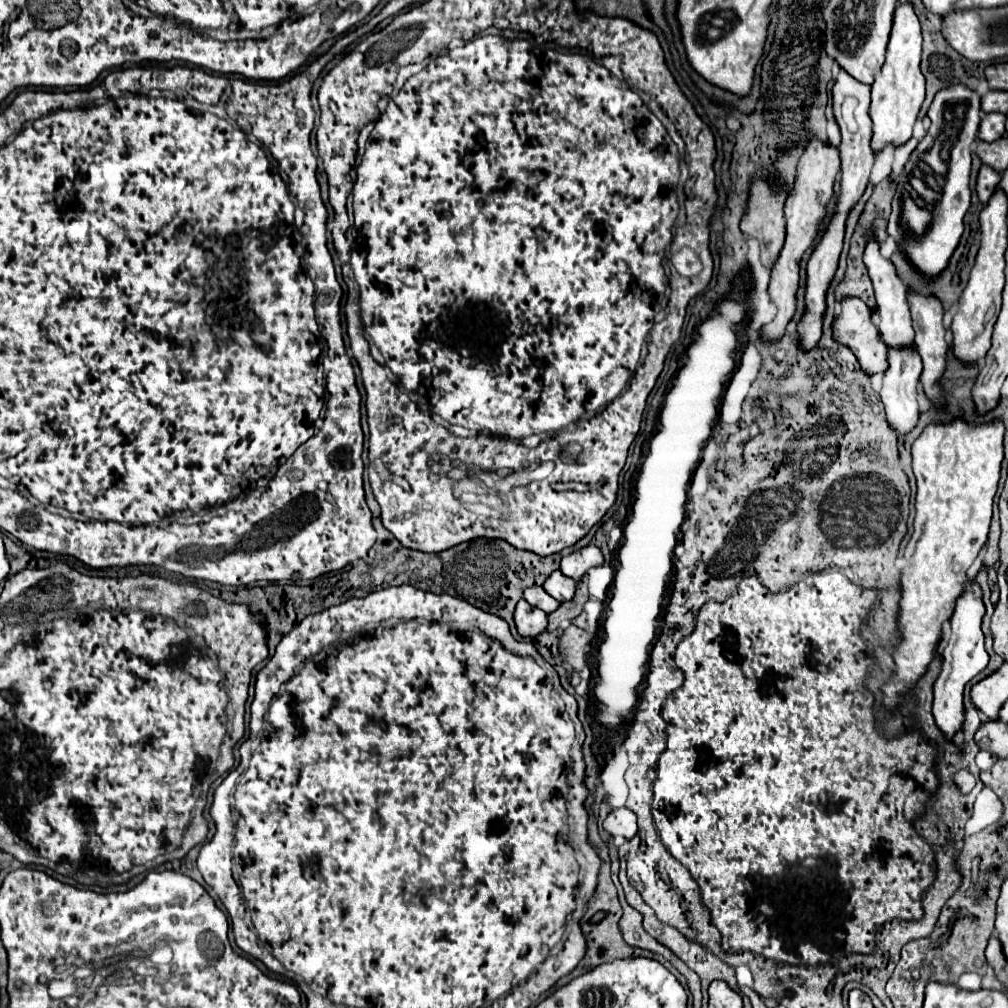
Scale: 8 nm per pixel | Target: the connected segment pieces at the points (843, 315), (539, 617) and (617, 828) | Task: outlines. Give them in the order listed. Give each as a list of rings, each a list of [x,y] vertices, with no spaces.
[[[841,298],[841,312],[833,320],[833,338],[851,348],[867,374],[887,370],[887,346],[879,340],[879,330],[871,322],[869,308],[859,298]]]
[[[521,600],[515,608],[515,626],[523,638],[535,638],[547,628],[547,614],[533,608],[527,600]]]
[[[627,806],[621,808],[613,808],[605,822],[603,828],[611,834],[611,836],[623,836],[623,838],[633,838],[637,834],[637,816],[633,810],[629,810]]]

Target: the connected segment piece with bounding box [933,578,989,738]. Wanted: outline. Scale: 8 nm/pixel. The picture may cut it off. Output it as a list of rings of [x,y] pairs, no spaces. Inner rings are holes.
[[[967,580],[963,594],[959,596],[955,604],[955,612],[951,616],[951,636],[943,650],[943,668],[935,682],[935,700],[933,700],[933,716],[937,726],[943,730],[947,738],[953,738],[963,724],[963,688],[965,684],[977,676],[987,664],[989,654],[983,648],[983,632],[981,632],[981,620],[985,616],[985,604],[983,604],[983,592],[977,596],[975,588],[981,590],[977,580]]]

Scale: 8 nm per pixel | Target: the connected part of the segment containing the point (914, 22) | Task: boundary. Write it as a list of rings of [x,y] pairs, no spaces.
[[[899,2],[893,16],[893,30],[887,44],[887,58],[883,68],[875,74],[871,92],[871,120],[873,120],[873,150],[879,152],[885,144],[905,144],[911,138],[913,124],[925,100],[925,76],[921,74],[923,32],[921,22],[911,2]]]

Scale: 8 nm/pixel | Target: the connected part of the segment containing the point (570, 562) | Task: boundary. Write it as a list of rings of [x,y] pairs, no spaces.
[[[589,544],[581,550],[575,550],[567,556],[563,556],[561,560],[561,572],[569,578],[573,578],[575,582],[579,582],[583,578],[583,574],[593,568],[593,566],[601,566],[603,564],[603,554],[597,546]]]

